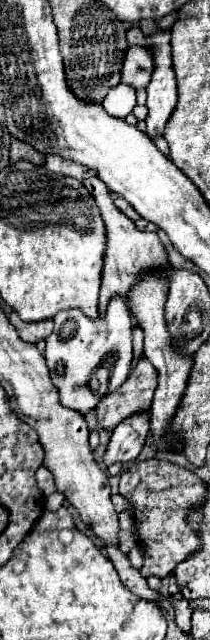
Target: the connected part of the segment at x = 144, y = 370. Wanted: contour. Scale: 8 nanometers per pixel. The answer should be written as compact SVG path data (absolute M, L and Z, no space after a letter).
M141 359L127 381L113 395L101 399L101 403L95 407L99 425L107 431L113 431L123 419L149 411L155 387L157 371L147 359Z

